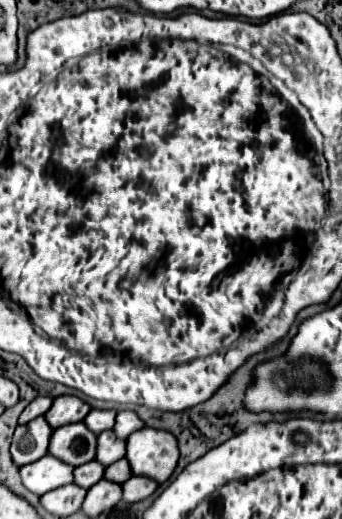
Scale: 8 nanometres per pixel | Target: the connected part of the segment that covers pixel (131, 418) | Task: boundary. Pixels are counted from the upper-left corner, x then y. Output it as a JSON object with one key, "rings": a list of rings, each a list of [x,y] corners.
{"rings":[[[125,410],[125,412],[119,412],[117,414],[117,422],[113,426],[113,432],[119,436],[119,438],[129,438],[129,434],[133,434],[135,430],[141,430],[145,424],[143,420],[131,412],[131,410]]]}

